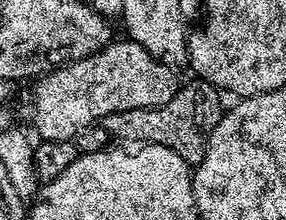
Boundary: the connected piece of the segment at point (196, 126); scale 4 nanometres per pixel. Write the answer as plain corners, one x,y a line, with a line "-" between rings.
198,78
192,79
192,84
184,83
165,102
165,106
156,108
138,108
137,110
121,110
109,114
101,121
104,128
111,136
116,136
119,141
127,146
142,146
156,144
173,150
173,154
181,154
189,165
197,165
201,158
205,158
205,150
213,130
219,119
223,117
225,104
222,104
221,93
209,82

